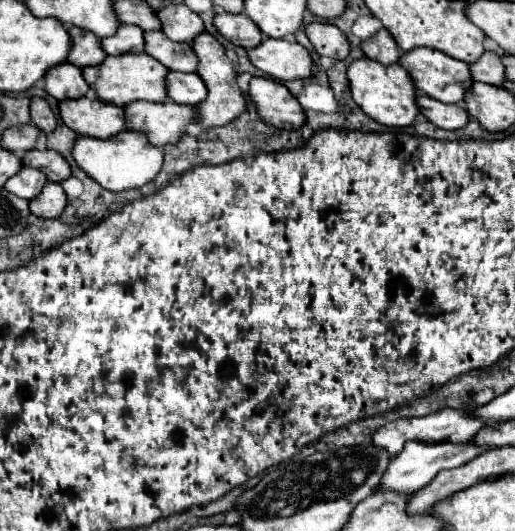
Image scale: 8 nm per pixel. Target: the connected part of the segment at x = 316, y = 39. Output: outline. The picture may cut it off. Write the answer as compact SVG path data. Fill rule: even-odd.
M310 23L304 27L304 33L320 57L324 57L324 55L330 59L346 59L348 57L350 45L338 27L326 25L326 23Z

